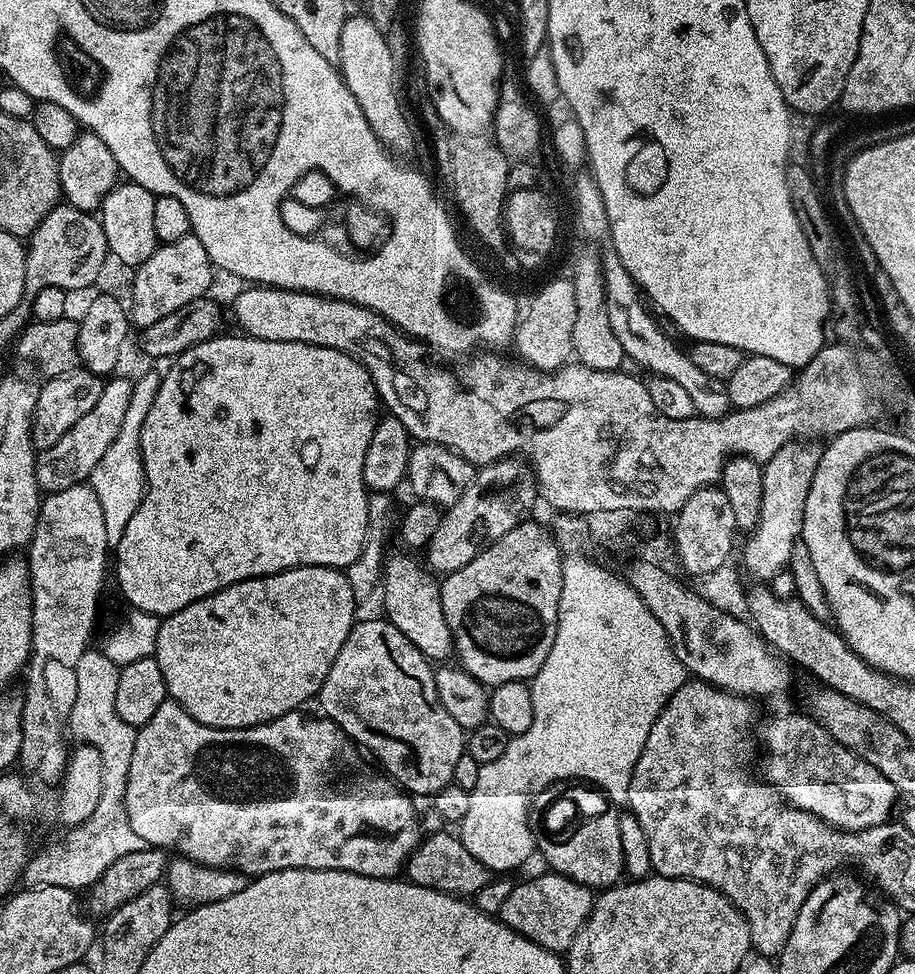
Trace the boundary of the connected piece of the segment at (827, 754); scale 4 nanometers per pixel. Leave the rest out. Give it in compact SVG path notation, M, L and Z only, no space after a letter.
M788 712L785 716L776 716L764 724L760 732L760 740L764 743L764 757L760 760L760 768L764 771L763 779L782 797L785 804L809 812L826 822L832 828L840 828L844 832L861 832L879 824L889 823L892 807L898 801L898 793L894 782L886 782L870 762L862 762L850 750L846 750L830 735L825 728L807 714L799 716L796 712Z

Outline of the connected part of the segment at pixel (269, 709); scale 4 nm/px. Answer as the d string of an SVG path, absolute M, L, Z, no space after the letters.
M302 566L278 574L250 578L234 586L226 586L198 602L190 602L190 606L163 617L158 624L154 655L158 662L158 670L162 670L162 678L169 697L174 702L178 702L178 706L182 706L182 710L186 710L190 718L211 728L253 728L287 712L295 712L304 706L311 696L313 699L319 693L322 682L326 682L326 674L330 674L330 666L334 666L334 658L338 658L338 650L342 650L342 642L346 642L352 625L357 623L356 604L358 604L358 597L354 594L347 575L339 568L326 566Z

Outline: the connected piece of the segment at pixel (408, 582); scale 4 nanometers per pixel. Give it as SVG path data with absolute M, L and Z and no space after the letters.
M404 550L399 551L393 556L391 553L382 564L382 592L384 588L385 612L383 615L389 624L402 630L402 634L406 634L406 638L410 638L412 645L430 662L451 661L454 649L450 628L446 626L446 618L442 614L441 581L421 561L420 565L412 557L415 555Z

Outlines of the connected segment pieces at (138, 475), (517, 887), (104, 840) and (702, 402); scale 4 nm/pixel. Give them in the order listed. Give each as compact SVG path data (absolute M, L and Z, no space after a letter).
M160 376L135 377L132 393L130 394L130 406L126 409L126 418L122 418L122 430L110 442L106 454L102 454L98 466L94 466L90 483L94 494L98 494L98 503L102 505L102 518L106 521L106 538L109 545L115 544L122 538L126 531L126 522L134 518L134 510L144 497L144 467L140 457L140 435L142 434L142 422L146 422L146 413L154 403L154 394L158 394Z
M548 870L545 873L545 876L536 876L533 880L522 881L521 884L513 883L506 902L502 902L498 919L510 926L510 930L530 938L530 942L551 952L564 954L592 912L594 892L560 872Z
M89 650L78 658L78 694L74 694L74 706L68 716L71 735L76 735L87 747L102 754L104 767L104 792L100 795L98 806L90 818L69 827L61 840L53 842L49 848L33 855L24 865L22 880L34 888L62 886L73 890L87 890L95 884L106 866L114 866L118 858L131 852L141 852L145 842L134 834L130 818L124 809L124 791L128 781L130 758L134 754L137 729L130 722L118 718L114 706L114 694L118 694L118 678L121 665L110 662L102 650Z
M605 251L605 256L600 260L600 269L604 275L604 294L606 296L606 315L610 318L610 330L614 338L622 346L625 357L633 360L640 368L646 368L656 376L665 376L673 380L682 391L688 395L688 400L693 404L699 415L710 419L720 420L727 416L732 403L728 393L728 385L725 381L714 378L714 374L706 374L687 351L684 352L660 329L661 321L655 315L651 316L643 304L646 304L640 287L630 278L630 270L622 266L618 254L614 251Z

